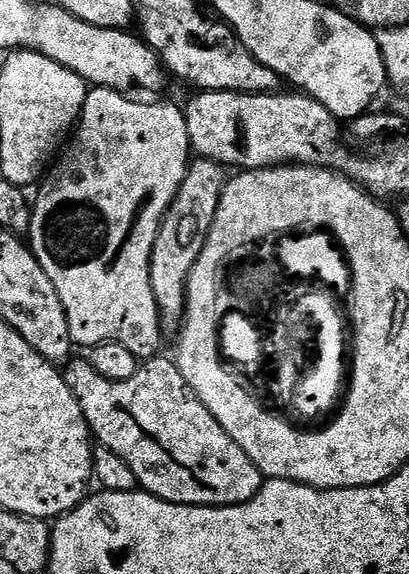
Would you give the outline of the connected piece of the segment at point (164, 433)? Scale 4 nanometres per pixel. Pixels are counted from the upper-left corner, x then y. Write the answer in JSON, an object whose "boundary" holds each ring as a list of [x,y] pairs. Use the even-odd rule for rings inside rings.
{"boundary":[[[157,356],[149,358],[141,365],[130,380],[115,382],[106,380],[94,372],[94,364],[87,358],[73,357],[63,367],[62,373],[70,392],[78,400],[82,412],[88,421],[88,429],[99,445],[110,448],[114,456],[122,456],[134,472],[137,483],[155,498],[161,498],[183,506],[237,506],[248,502],[260,491],[266,479],[260,469],[238,448],[238,444],[210,416],[206,404],[186,384],[182,372],[171,357]]]}

